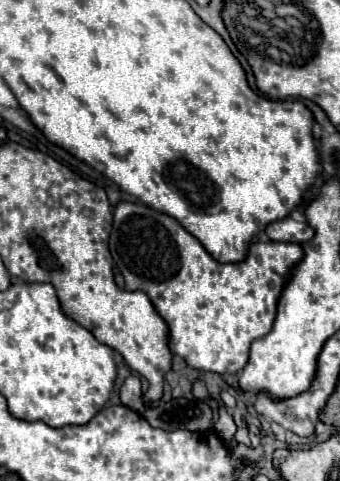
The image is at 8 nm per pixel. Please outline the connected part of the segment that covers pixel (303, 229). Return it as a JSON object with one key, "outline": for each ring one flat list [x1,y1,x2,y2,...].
{"outline":[[285,218,281,222,273,222,273,226,267,226,267,234,275,242,303,244,315,236,315,230,309,224,301,224,301,222,295,222,293,218]]}

